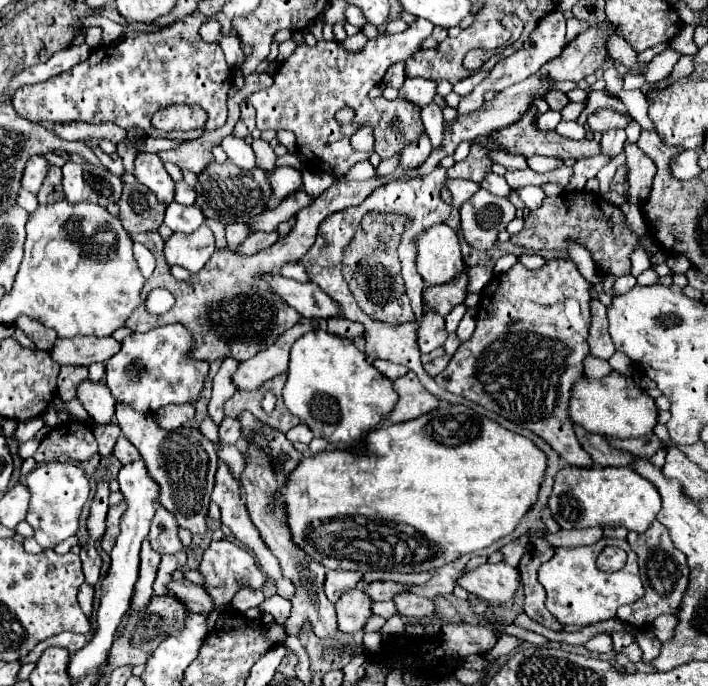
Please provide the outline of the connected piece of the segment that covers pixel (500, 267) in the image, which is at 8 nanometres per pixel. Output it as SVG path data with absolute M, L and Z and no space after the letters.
M513 254L504 255L497 260L493 271L496 275L504 273L514 266L517 261L518 257Z

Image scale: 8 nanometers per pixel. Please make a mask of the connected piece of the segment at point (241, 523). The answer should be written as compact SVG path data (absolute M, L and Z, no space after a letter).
M220 463L220 465L218 465L218 471L216 471L216 485L214 485L214 491L212 491L212 501L214 501L214 503L220 507L220 511L222 511L222 519L220 519L220 521L222 521L226 527L232 529L232 533L236 535L238 541L246 543L246 545L256 553L258 563L260 563L260 569L262 569L268 577L272 577L272 579L276 581L277 594L286 597L286 599L292 599L292 597L294 597L294 585L290 583L290 580L282 577L278 559L270 553L270 549L266 547L266 543L260 539L258 529L254 527L254 523L252 523L250 517L248 517L248 511L246 511L246 505L244 505L244 497L242 497L240 481L234 479L234 475L230 473L230 469L228 469L226 463Z

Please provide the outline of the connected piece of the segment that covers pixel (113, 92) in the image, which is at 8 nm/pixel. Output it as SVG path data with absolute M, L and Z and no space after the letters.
M194 11L192 15L186 15L178 23L172 23L168 27L162 27L154 33L142 33L142 31L130 31L124 35L124 39L118 45L100 45L92 49L92 55L84 61L74 65L74 69L60 73L56 77L50 77L44 83L38 85L26 85L18 89L12 97L12 105L16 113L24 119L30 119L34 123L66 123L66 121L86 121L86 123L102 123L112 121L124 129L128 127L140 127L148 137L164 137L164 139L178 139L188 141L202 135L202 129L196 131L158 131L152 127L150 117L174 104L196 103L208 113L206 131L218 129L226 123L226 93L232 87L232 67L226 63L224 53L220 49L220 43L204 43L198 29L206 21L200 11Z

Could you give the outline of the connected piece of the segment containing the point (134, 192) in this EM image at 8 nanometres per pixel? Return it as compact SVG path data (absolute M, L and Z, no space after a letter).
M140 183L124 185L118 201L120 221L128 233L156 231L162 225L166 203L158 201L156 195Z

